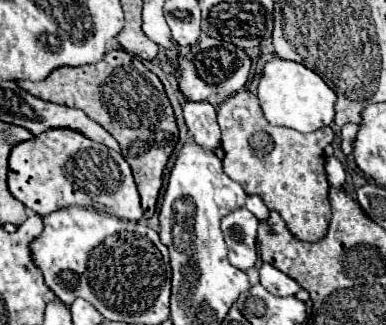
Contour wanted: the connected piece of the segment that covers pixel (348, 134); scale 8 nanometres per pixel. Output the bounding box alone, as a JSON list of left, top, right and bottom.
[341,124,359,155]

